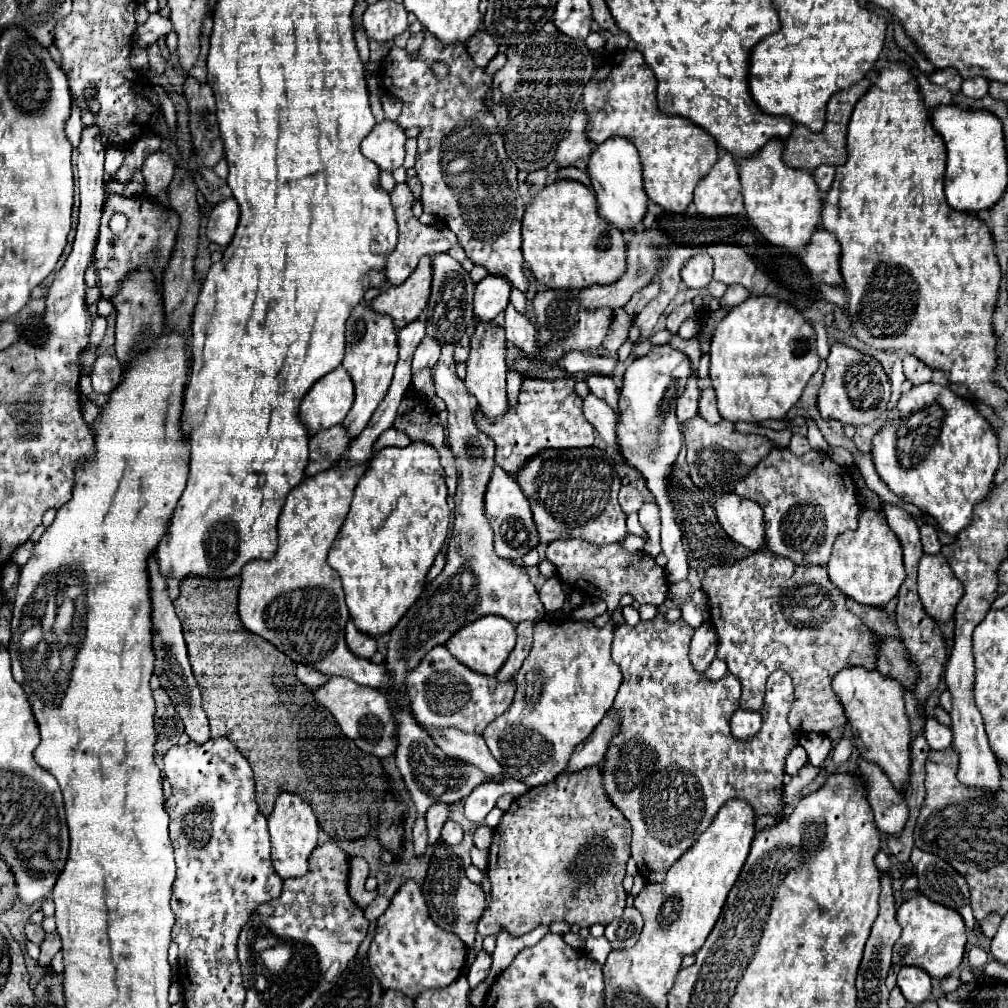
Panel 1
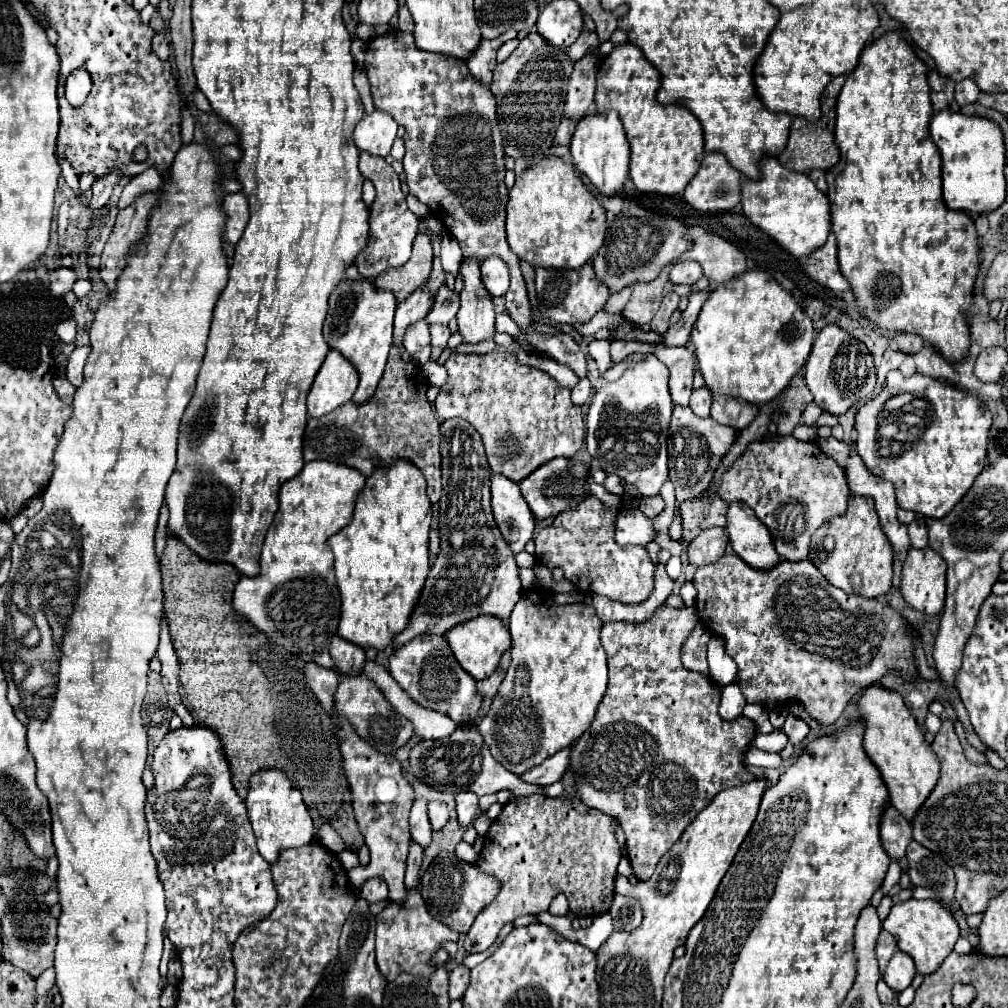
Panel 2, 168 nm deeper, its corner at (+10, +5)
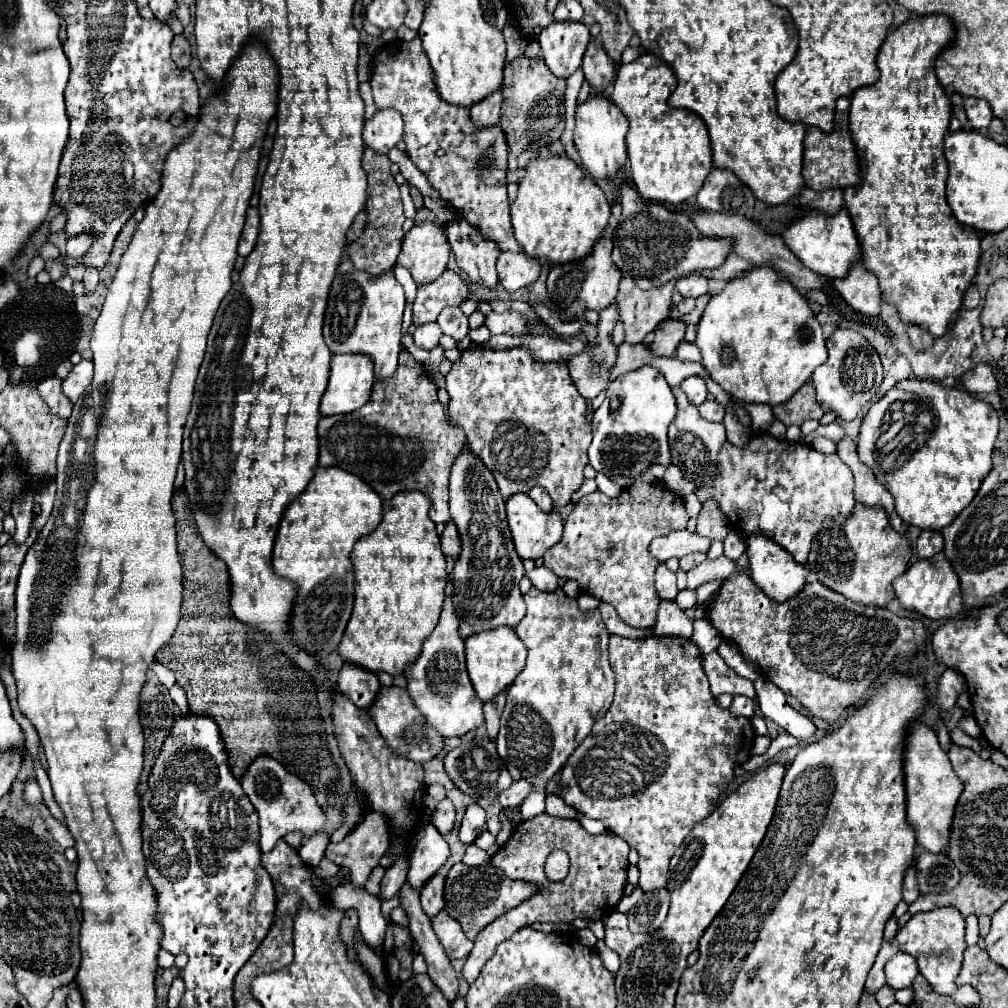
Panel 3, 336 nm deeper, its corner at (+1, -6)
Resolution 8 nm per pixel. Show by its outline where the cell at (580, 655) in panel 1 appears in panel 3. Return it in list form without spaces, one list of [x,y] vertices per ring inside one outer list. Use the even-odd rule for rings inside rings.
[[[530,588],[524,594],[524,602],[528,612],[524,620],[516,626],[516,634],[528,648],[526,668],[520,672],[516,682],[508,688],[506,708],[500,720],[500,734],[496,740],[498,754],[506,764],[508,772],[514,780],[528,780],[532,784],[530,796],[520,806],[522,820],[530,820],[545,812],[546,784],[552,780],[570,754],[578,748],[578,744],[590,734],[592,724],[610,708],[614,698],[614,672],[608,662],[608,630],[602,622],[598,610],[582,612],[574,598],[568,598],[560,588],[554,592],[542,592],[538,588]]]

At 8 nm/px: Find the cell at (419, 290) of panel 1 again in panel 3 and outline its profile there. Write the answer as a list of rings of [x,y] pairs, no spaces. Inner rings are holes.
[[[432,220],[412,226],[398,256],[398,264],[410,270],[418,286],[434,282],[446,270],[448,260],[450,244],[446,236],[446,224]]]

